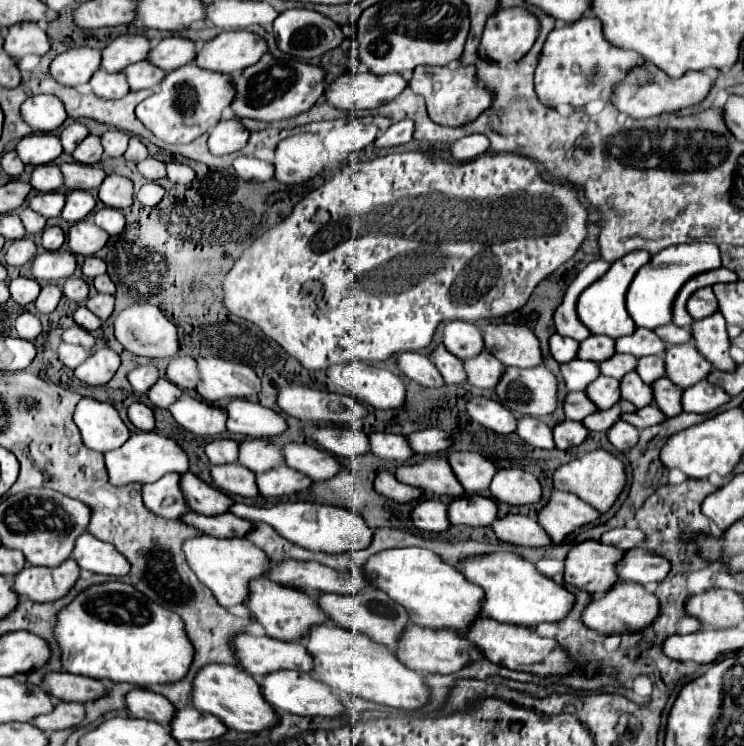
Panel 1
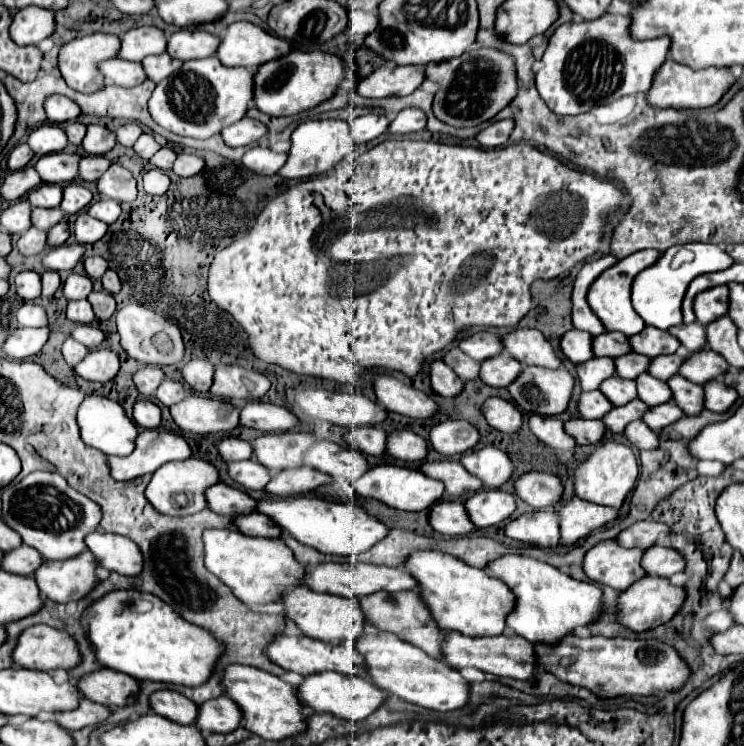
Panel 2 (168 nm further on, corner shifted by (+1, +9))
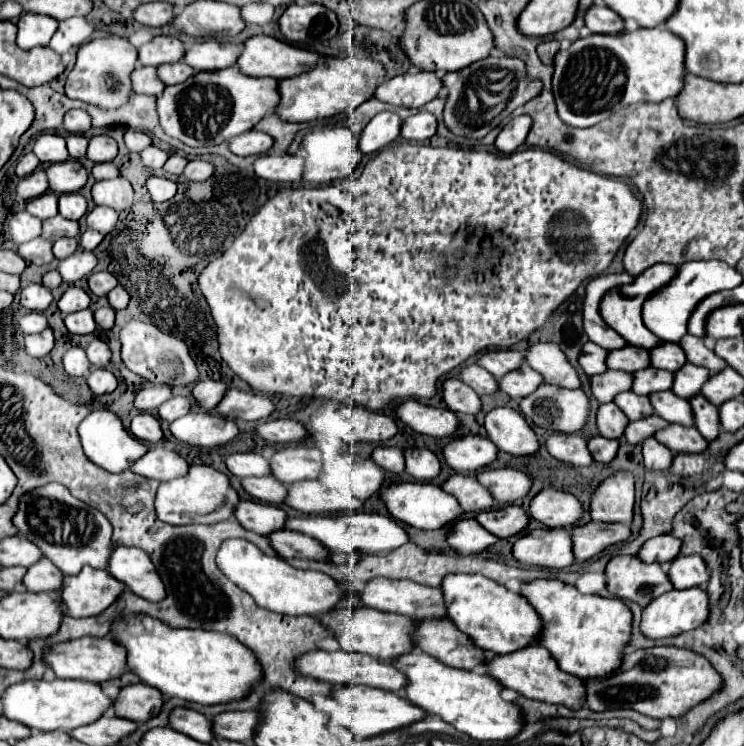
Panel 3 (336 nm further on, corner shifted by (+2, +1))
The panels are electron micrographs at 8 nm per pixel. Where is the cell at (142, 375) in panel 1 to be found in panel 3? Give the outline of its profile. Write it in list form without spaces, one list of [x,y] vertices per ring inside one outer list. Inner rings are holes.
[[[151,384],[151,386],[145,386],[143,390],[139,390],[139,394],[135,398],[135,408],[139,412],[155,412],[171,396],[173,394],[171,394],[171,388],[169,386]]]

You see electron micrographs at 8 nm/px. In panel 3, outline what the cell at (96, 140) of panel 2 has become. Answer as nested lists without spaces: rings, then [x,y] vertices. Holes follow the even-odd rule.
[[[95,136],[89,140],[87,158],[97,162],[111,162],[117,156],[117,142],[109,136]]]

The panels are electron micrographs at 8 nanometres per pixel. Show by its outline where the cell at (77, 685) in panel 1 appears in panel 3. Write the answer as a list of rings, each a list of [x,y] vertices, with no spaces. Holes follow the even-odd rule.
[[[133,684],[119,692],[113,702],[115,714],[133,722],[147,722],[163,710],[163,694],[147,684]]]

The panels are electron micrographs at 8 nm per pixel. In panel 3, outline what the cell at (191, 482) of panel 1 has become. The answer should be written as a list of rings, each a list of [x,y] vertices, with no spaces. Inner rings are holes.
[[[243,500],[237,506],[235,518],[245,530],[257,532],[261,536],[269,536],[281,528],[285,528],[287,522],[287,512],[281,510],[279,506],[273,504],[263,504],[263,502],[247,502]]]

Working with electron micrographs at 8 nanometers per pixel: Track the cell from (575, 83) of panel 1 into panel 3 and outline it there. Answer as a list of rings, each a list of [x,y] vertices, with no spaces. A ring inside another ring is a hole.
[[[641,28],[621,36],[587,36],[555,56],[553,94],[561,120],[589,128],[607,120],[631,102],[661,102],[679,96],[685,78],[685,42],[671,30]]]

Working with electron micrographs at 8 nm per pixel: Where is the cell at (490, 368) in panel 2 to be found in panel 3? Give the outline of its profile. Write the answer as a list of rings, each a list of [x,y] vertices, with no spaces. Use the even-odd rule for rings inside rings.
[[[523,364],[517,372],[509,372],[499,380],[499,390],[507,392],[511,398],[525,398],[535,392],[539,384],[543,384],[543,376],[529,364]]]

